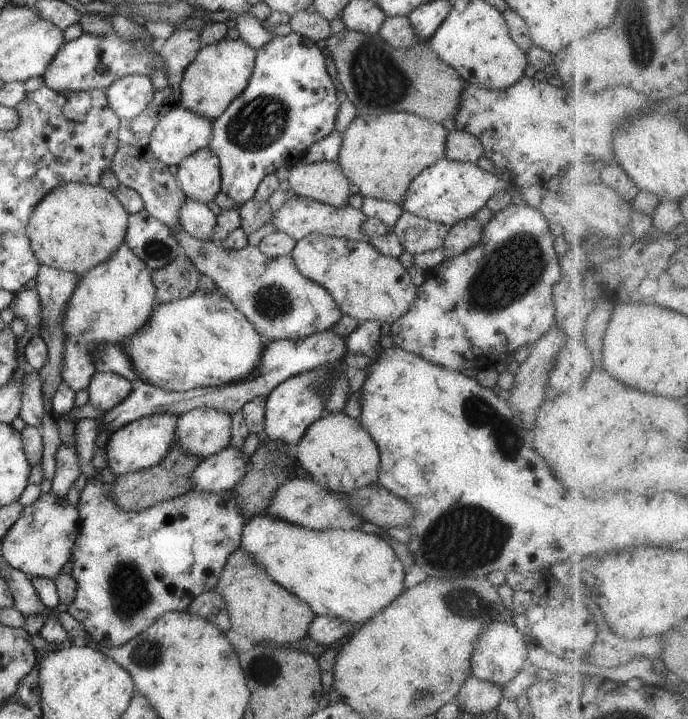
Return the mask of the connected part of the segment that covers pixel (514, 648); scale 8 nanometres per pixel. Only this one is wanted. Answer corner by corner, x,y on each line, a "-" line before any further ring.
493,621
482,630
471,655
471,675
479,680
506,687
528,664
527,644
524,634
512,621

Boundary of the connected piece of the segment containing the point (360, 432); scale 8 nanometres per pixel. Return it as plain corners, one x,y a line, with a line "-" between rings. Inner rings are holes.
345,412
325,413
307,430
294,450
294,460
304,472
310,474
313,481
334,493
350,493
377,482
381,462
379,449
370,434
362,428
358,419
352,419

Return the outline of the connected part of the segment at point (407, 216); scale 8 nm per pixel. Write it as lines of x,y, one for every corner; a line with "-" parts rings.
404,211
391,230
412,255
435,251
443,247
449,227

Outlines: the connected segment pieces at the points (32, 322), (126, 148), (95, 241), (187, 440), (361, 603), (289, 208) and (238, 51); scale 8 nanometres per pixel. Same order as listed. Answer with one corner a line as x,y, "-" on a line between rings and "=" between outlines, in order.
21,289
15,294
13,304
15,317
24,321
32,337
41,337
43,317
40,298
36,290
=
122,144
115,155
112,171
120,181
120,185
138,192
144,209
152,217
160,220
170,231
182,228
179,222
179,211
187,202
186,194
181,192
179,183
175,176
172,176
170,168
157,160
149,149
=
65,183
53,189
33,210
27,225
32,251
40,265
82,277
109,260
125,244
128,212
113,192
102,186
=
198,408
177,417
174,444
196,459
206,459
230,445
230,428
230,414
=
265,512
245,524
240,549
248,555
251,554
253,560
267,571
273,582
307,603
314,615
335,617
342,623
349,623
351,628
347,631
347,637
350,638
366,621
387,608
405,590
405,568
389,543
385,536
367,534
360,529
309,530
270,517
=
294,196
286,200
278,210
272,211
269,222
274,225
276,231
285,233
296,242
313,233
321,236
366,241
361,232
361,225
366,218
360,209
352,206
335,208
311,199
=
240,38
223,39
214,45
203,47
196,59
184,70
180,84
179,107
200,114
214,121
248,87
255,66
256,50
248,47

